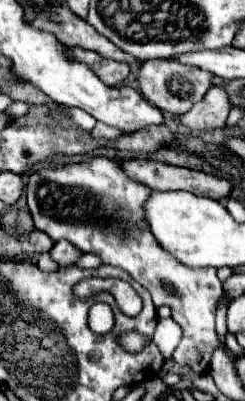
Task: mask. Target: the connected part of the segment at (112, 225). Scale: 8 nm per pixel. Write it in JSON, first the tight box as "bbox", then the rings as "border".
{"bbox":[26,156,224,374],"border":[[[92,156],[76,164],[38,168],[26,176],[26,198],[36,228],[56,242],[68,240],[80,252],[96,254],[102,264],[126,270],[152,294],[154,306],[168,304],[174,322],[182,328],[182,340],[172,360],[202,374],[208,370],[214,348],[218,348],[214,310],[218,298],[224,294],[222,282],[216,276],[216,268],[192,270],[180,266],[176,258],[160,250],[142,214],[148,192],[150,188],[130,180],[118,162],[104,156]]]}

